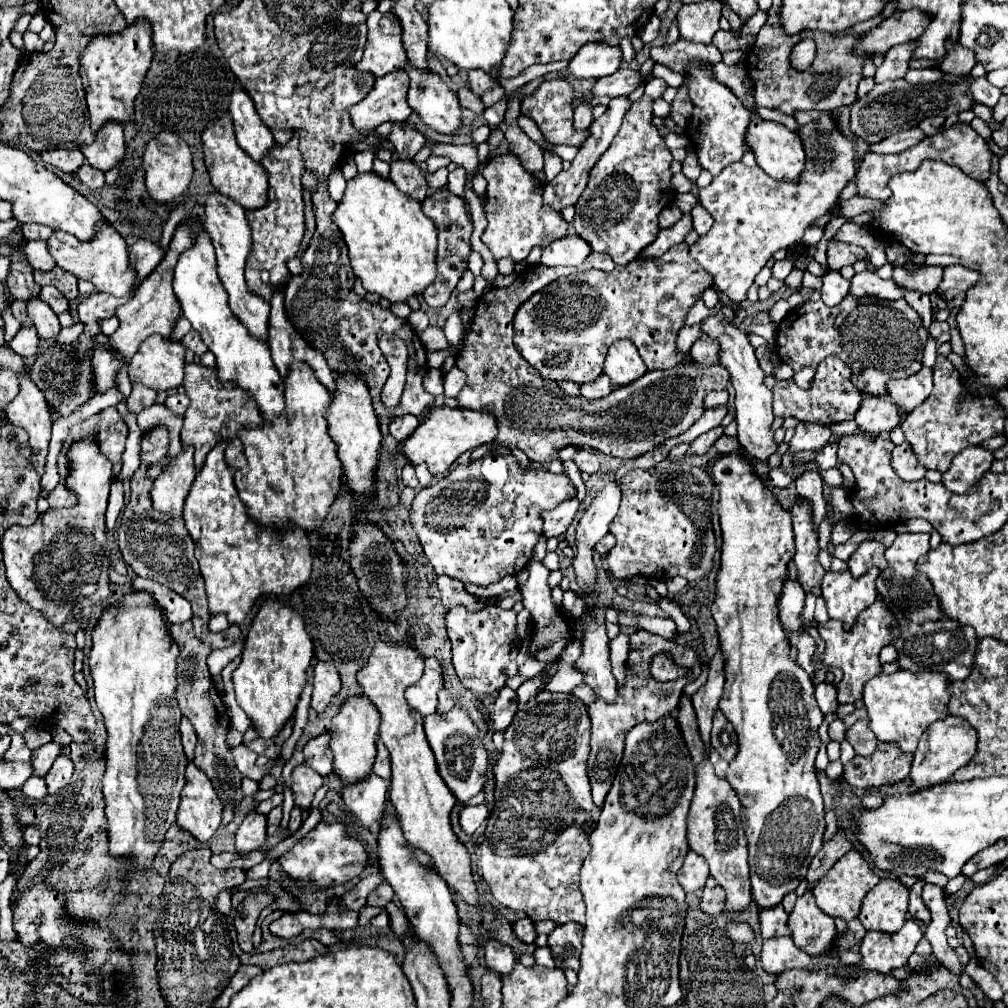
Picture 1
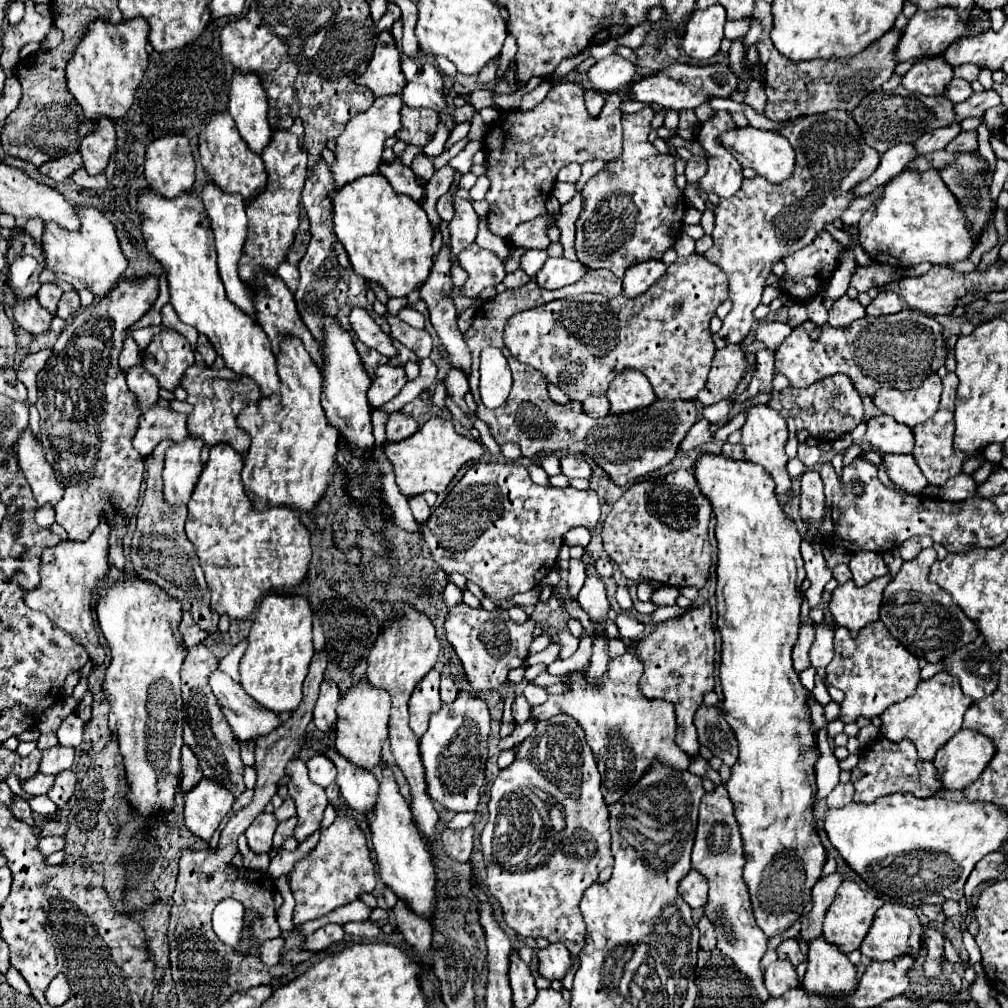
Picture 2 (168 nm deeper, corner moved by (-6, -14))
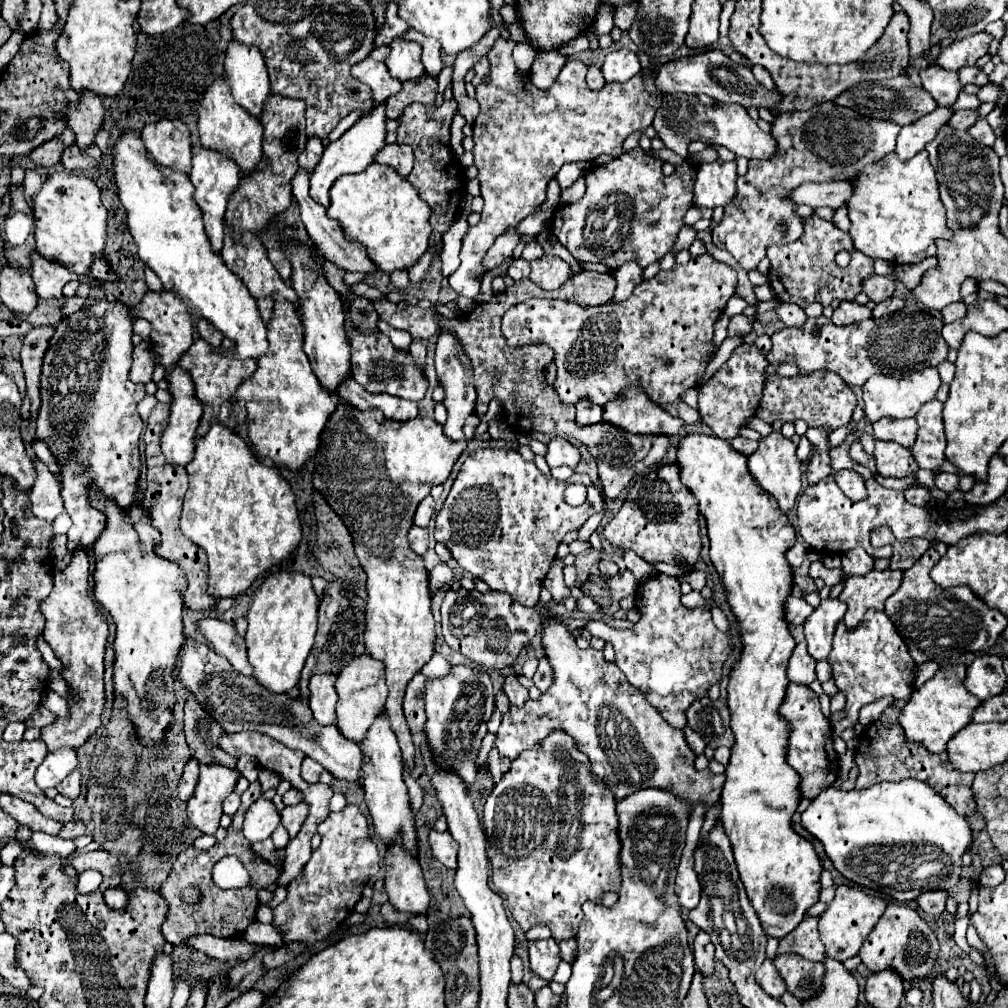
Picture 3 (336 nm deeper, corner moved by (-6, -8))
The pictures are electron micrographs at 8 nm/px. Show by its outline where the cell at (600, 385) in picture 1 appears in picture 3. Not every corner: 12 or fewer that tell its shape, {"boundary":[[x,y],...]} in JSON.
{"boundary":[[586,400],[576,404],[576,422],[590,426],[602,420],[602,408]]}

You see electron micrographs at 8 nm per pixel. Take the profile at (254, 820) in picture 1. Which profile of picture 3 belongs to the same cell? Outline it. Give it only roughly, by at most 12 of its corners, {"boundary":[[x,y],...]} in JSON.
{"boundary":[[258,798],[246,812],[244,836],[270,838],[280,824],[272,800]]}

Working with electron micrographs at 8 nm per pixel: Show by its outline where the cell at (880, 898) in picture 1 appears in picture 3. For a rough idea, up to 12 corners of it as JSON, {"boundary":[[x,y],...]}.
{"boundary":[[890,902],[858,956],[916,986],[938,940],[908,904]]}

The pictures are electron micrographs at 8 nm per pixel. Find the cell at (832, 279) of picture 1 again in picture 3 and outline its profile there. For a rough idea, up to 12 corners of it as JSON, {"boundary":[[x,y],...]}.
{"boundary":[[842,302],[834,310],[836,326],[868,320],[872,316],[866,306]]}

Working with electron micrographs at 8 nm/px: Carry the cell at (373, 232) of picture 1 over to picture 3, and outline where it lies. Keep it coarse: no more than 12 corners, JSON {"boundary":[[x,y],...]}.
{"boundary":[[374,162],[330,188],[328,216],[380,272],[428,250],[432,210]]}

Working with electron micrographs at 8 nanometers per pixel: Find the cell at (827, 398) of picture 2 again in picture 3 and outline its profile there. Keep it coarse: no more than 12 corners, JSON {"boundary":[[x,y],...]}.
{"boundary":[[834,372],[766,380],[756,416],[836,430],[856,396]]}

